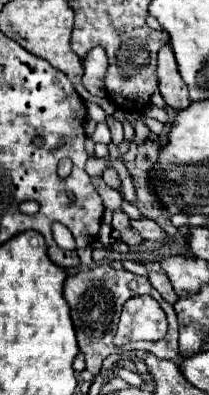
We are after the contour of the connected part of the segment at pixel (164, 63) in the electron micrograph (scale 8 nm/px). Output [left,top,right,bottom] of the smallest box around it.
[157,46,189,110]

